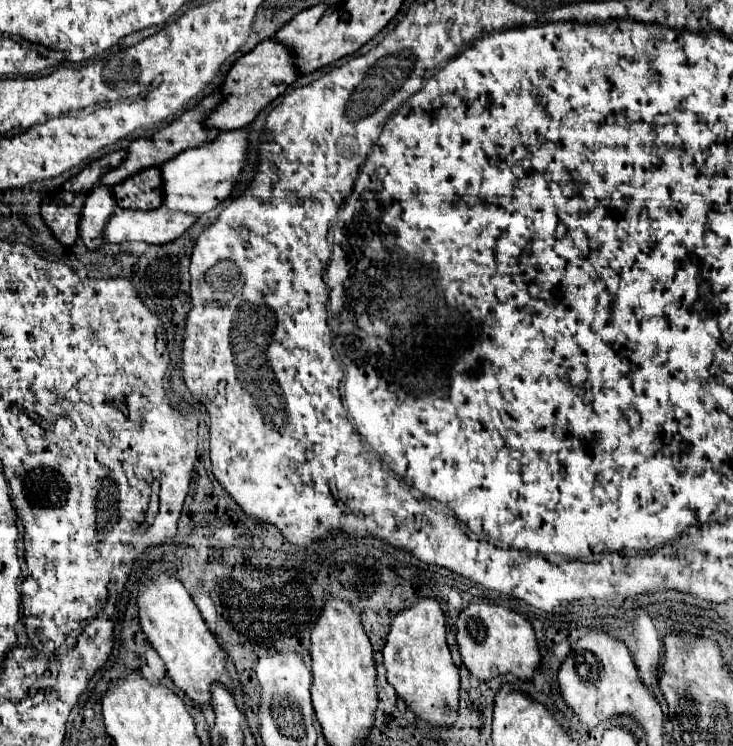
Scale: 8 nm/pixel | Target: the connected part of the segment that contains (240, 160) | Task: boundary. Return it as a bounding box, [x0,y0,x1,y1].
[160,129,248,217]

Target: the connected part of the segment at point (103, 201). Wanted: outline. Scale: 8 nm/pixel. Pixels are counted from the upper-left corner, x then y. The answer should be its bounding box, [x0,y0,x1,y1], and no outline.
[80,185,116,251]

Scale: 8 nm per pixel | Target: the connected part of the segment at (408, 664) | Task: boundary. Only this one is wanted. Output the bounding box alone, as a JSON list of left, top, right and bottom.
[382,599,460,727]

